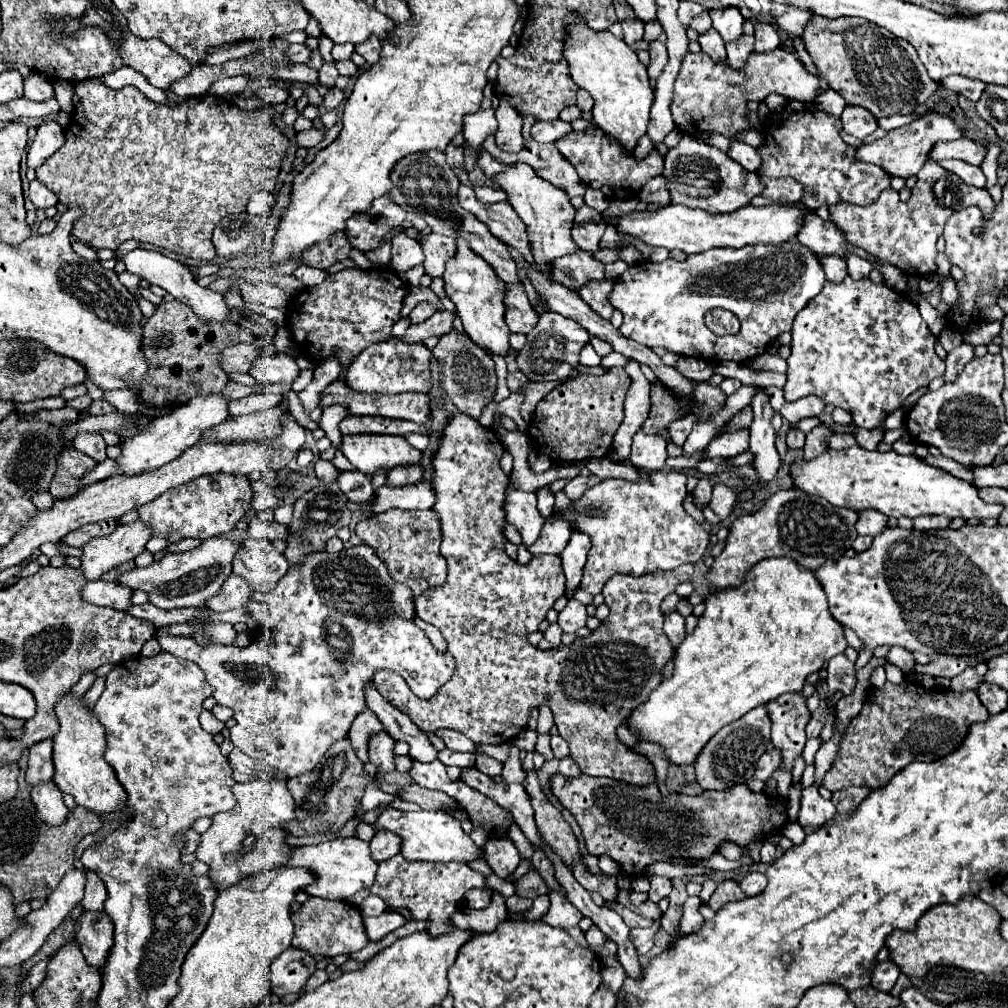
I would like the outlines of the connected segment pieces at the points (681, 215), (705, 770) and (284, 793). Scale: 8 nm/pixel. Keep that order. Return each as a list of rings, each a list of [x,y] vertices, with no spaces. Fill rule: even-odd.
[[[773,202],[763,208],[745,206],[731,214],[709,214],[705,210],[687,208],[681,204],[669,204],[655,212],[633,212],[615,220],[619,232],[637,236],[649,246],[663,246],[667,250],[679,248],[685,254],[699,254],[711,248],[743,248],[747,244],[783,244],[797,236],[805,216],[811,210],[791,204],[791,202]]]
[[[757,706],[739,720],[723,726],[701,750],[699,758],[695,760],[695,774],[697,784],[705,790],[725,790],[733,784],[747,782],[757,766],[757,760],[771,748],[771,720],[767,714],[767,706]]]
[[[255,778],[245,784],[235,784],[233,794],[237,798],[235,808],[227,812],[219,812],[213,816],[211,828],[201,836],[201,844],[195,850],[197,860],[205,862],[209,866],[209,878],[217,890],[233,886],[241,882],[241,878],[259,874],[263,870],[271,870],[273,866],[279,866],[285,862],[285,830],[283,822],[291,820],[295,816],[295,802],[291,798],[291,792],[287,790],[287,784],[281,780],[267,780]],[[245,836],[255,836],[255,844],[249,850],[249,854],[241,854],[241,842]]]

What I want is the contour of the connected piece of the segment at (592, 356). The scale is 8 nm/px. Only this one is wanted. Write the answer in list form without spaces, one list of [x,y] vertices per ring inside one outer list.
[[[587,344],[583,348],[583,354],[581,354],[581,364],[585,364],[585,366],[599,366],[599,362],[601,362],[601,356],[595,352],[595,348],[591,344]]]

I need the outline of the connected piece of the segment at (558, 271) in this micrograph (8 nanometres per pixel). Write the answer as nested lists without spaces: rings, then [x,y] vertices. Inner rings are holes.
[[[577,250],[553,262],[553,280],[579,292],[591,280],[605,280],[605,264],[595,260],[589,252]]]

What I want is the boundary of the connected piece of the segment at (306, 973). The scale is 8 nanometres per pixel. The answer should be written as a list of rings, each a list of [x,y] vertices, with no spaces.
[[[287,948],[281,956],[277,956],[277,960],[273,960],[271,964],[271,988],[273,994],[277,996],[287,996],[287,994],[299,994],[301,988],[305,986],[307,978],[315,972],[315,958],[311,954],[307,954],[301,948]]]

